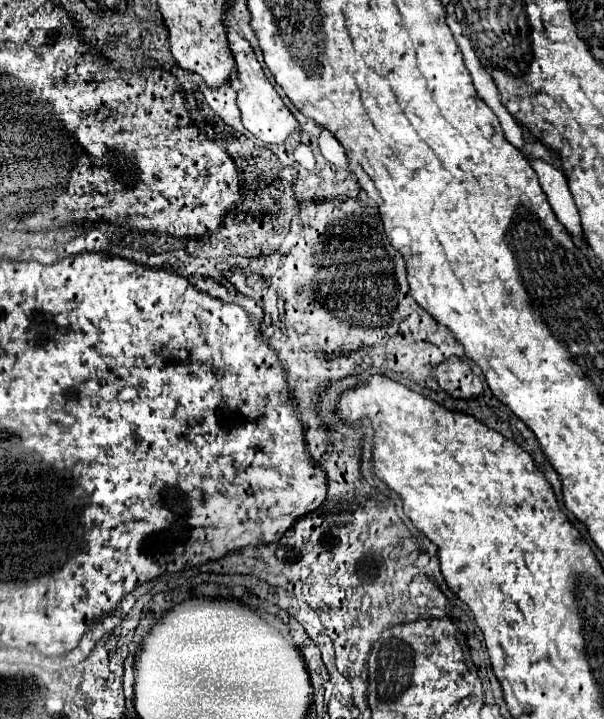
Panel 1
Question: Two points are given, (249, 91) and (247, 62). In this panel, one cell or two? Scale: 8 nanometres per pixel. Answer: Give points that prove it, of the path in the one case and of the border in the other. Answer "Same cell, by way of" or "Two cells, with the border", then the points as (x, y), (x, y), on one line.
Same cell, by way of (253, 77)

